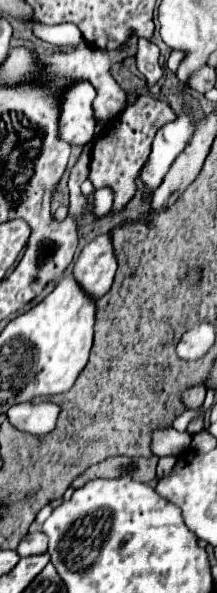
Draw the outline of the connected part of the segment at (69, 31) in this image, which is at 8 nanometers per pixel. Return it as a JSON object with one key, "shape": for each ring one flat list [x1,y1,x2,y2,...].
{"shape":[[38,19,28,21,34,35,42,41,48,41,52,45,66,45,66,47,76,47,76,43,82,43,84,37,80,29,72,23,58,23,58,25,46,25,40,23]]}

